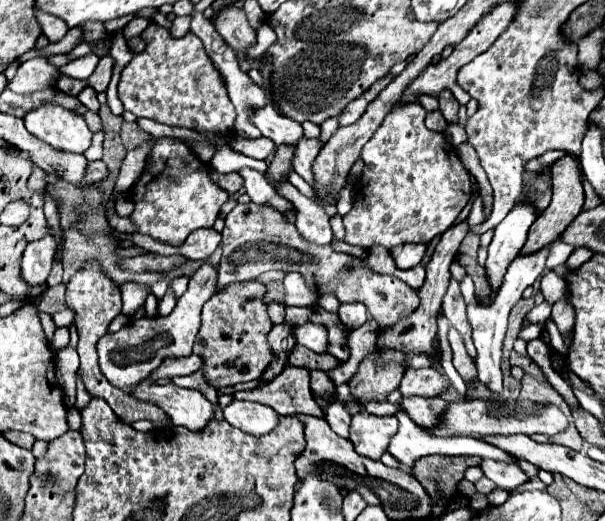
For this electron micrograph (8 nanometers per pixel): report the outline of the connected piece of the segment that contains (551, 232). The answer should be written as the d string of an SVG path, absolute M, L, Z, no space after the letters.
M562 156L560 160L556 160L550 168L552 174L552 202L550 206L540 214L540 220L536 220L536 224L532 224L530 232L528 232L528 240L522 248L522 254L532 254L538 252L540 248L552 244L568 226L570 222L582 212L584 206L584 186L582 186L582 168L580 168L580 158L578 156Z

